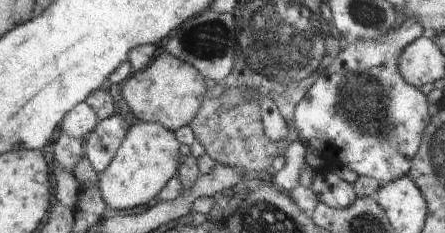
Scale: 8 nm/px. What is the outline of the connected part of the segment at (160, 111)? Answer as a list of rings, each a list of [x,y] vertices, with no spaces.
[[[166,51],[153,58],[144,70],[132,73],[115,90],[121,95],[133,115],[143,122],[159,123],[175,132],[183,125],[189,125],[198,114],[205,94],[209,94],[205,77],[189,63],[169,55]]]

